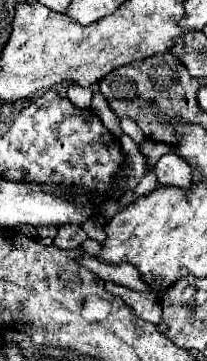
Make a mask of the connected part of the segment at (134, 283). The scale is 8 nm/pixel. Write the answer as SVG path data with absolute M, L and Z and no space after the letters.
M82 254L82 258L78 262L86 268L90 268L90 272L94 272L96 276L100 276L106 282L116 282L116 284L128 286L128 288L138 290L138 292L150 292L150 288L146 288L146 284L140 280L138 270L134 270L134 266L130 266L130 264L112 266L112 264L100 262L98 258L92 258L88 254Z

